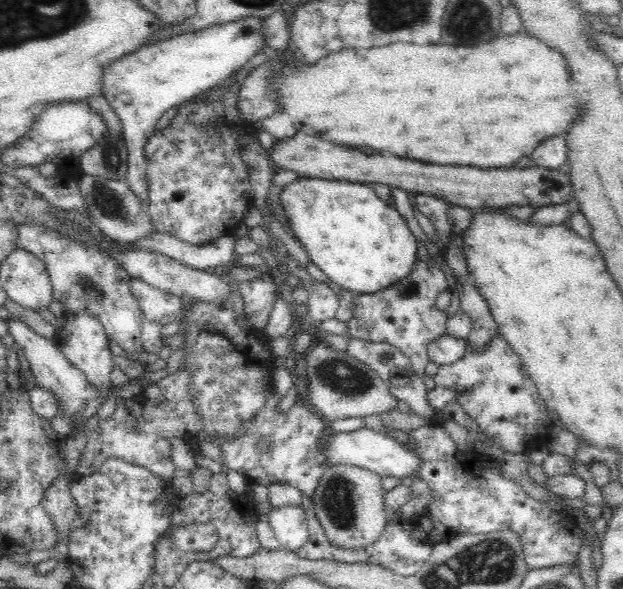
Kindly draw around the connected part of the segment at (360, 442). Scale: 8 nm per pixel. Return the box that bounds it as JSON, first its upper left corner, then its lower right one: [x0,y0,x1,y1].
[325,425,421,478]

